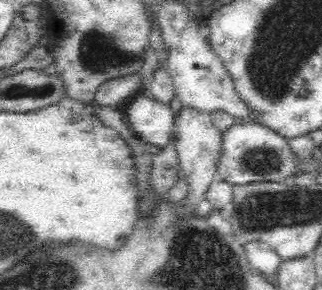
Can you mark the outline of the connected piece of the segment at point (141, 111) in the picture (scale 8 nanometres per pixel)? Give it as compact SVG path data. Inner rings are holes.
M139 91L128 103L126 111L132 132L140 143L153 144L163 150L171 142L175 118L169 106L161 105Z

